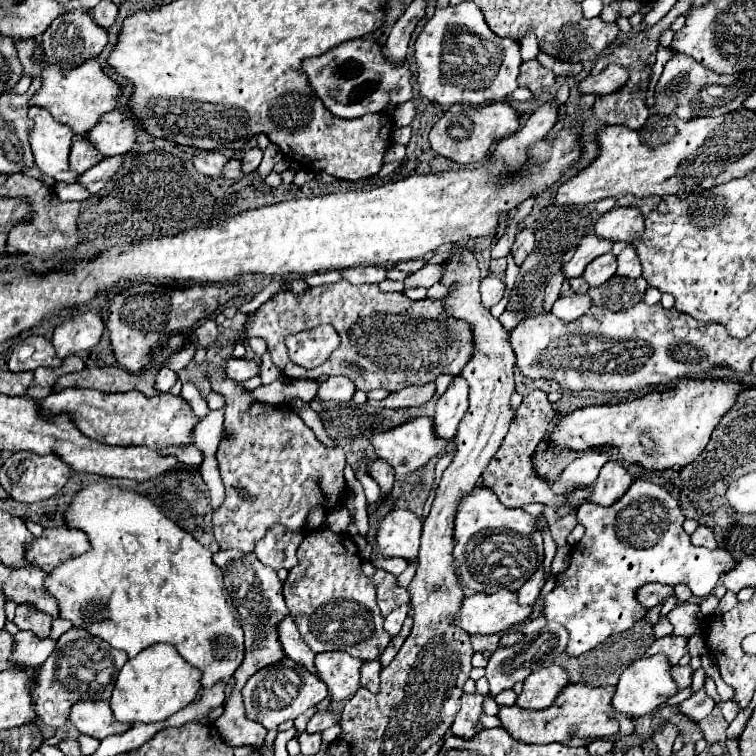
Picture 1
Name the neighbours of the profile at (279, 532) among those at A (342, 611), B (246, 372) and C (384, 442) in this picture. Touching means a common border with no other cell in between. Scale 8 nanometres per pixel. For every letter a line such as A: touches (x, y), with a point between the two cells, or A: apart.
A: touches (295, 553)
B: apart
C: apart

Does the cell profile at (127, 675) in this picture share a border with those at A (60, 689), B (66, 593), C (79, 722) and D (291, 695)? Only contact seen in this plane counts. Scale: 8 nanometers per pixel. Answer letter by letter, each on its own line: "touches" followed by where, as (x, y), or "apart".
A: touches (116, 678)
B: touches (178, 653)
C: touches (114, 716)
D: apart

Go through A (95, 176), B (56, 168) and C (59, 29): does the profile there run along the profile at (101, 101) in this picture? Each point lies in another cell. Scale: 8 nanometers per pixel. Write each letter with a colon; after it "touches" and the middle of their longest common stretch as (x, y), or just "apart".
A: apart
B: touches (54, 118)
C: touches (70, 68)

